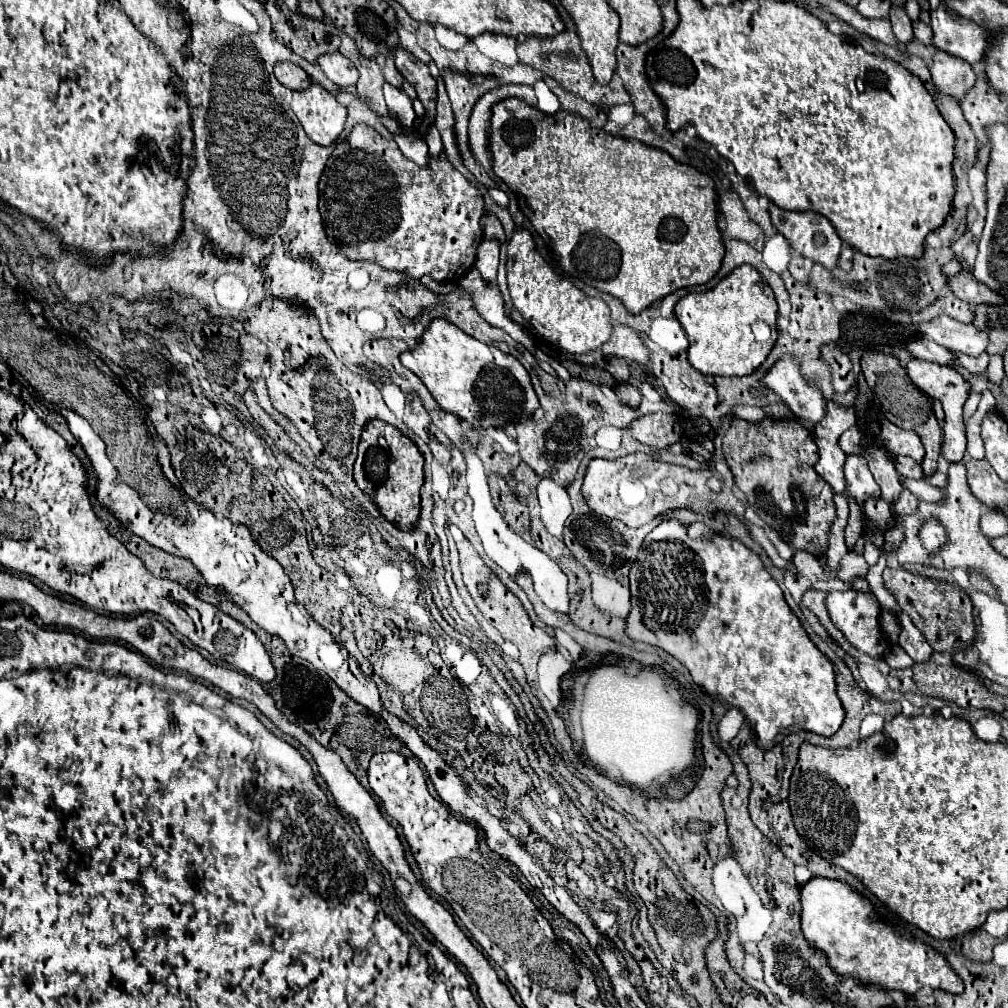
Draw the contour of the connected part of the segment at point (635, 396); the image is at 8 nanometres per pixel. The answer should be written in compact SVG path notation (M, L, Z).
M617 384L615 392L617 392L617 396L619 396L619 400L623 404L627 404L631 408L639 408L641 394L639 394L639 390L635 386L631 386L631 384Z

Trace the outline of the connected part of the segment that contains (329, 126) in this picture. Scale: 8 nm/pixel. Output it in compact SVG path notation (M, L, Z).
M319 84L295 90L291 108L303 124L307 136L319 146L331 146L343 132L347 108Z

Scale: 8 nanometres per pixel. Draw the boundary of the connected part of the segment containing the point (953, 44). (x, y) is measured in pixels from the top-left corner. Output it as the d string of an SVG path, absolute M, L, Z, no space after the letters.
M945 4L931 10L931 28L935 32L933 44L939 50L959 56L969 64L981 62L993 42L993 36L987 30L971 24L971 20L963 16L953 16Z

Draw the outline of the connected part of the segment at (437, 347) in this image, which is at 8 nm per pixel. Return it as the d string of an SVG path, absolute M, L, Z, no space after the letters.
M435 318L429 324L417 348L401 354L401 362L423 380L441 408L477 430L519 424L531 418L539 406L531 378L517 358L467 336L443 318Z

